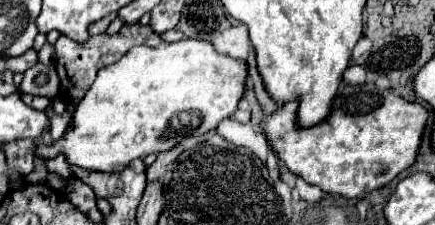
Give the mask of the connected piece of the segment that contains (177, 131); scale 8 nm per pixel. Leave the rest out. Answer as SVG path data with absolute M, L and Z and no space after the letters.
M187 38L171 44L163 42L157 48L135 46L119 62L97 72L97 78L79 102L63 140L51 146L39 144L35 154L43 158L65 154L67 162L79 168L99 172L121 172L135 158L145 158L151 152L159 154L171 150L187 136L215 130L221 120L231 118L237 112L237 104L245 94L245 80L247 62L217 52L215 46L207 40Z

